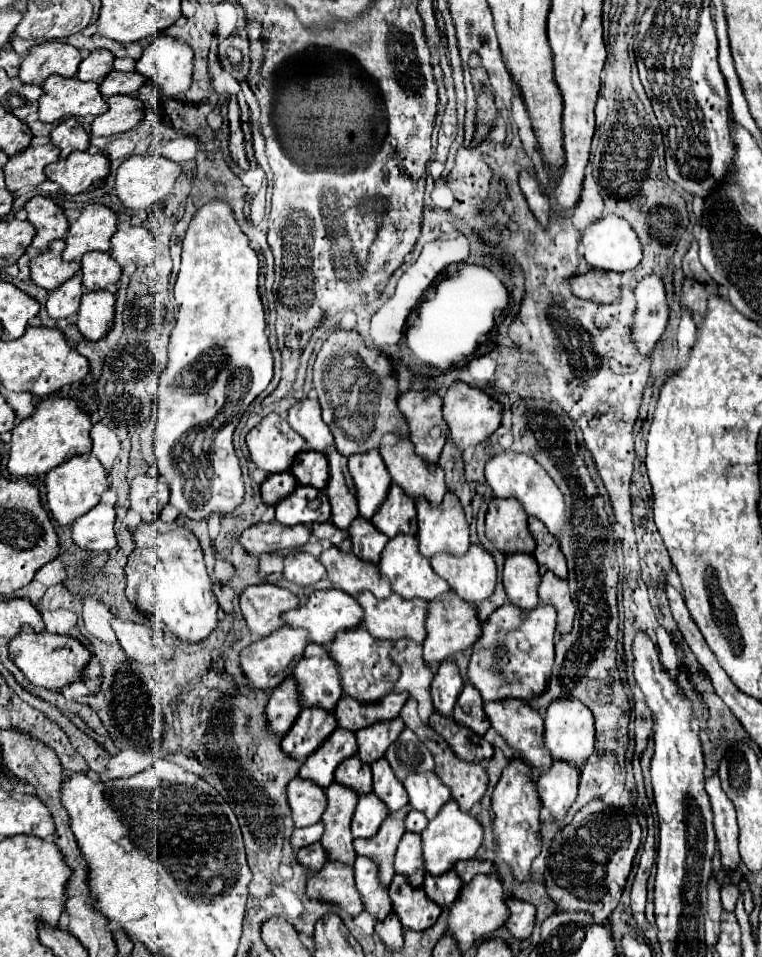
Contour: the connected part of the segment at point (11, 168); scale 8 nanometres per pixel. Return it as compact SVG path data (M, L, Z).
M52 143L30 145L18 155L12 155L4 165L4 177L10 191L16 191L24 185L38 185L46 181L44 167L58 161L58 147Z

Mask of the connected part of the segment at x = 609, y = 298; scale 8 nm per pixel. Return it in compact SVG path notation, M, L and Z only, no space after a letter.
M592 269L584 275L572 277L570 287L576 297L594 303L616 303L620 299L620 287L612 285L602 269Z

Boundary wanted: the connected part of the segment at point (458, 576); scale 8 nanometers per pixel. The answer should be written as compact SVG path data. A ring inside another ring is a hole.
M472 543L462 559L454 555L434 555L430 561L432 569L446 579L462 599L478 605L492 595L496 585L496 563L480 543Z

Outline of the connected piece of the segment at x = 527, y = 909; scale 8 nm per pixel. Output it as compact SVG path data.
M508 899L508 907L510 907L510 919L506 925L510 933L518 939L530 937L536 921L536 907L520 899Z

